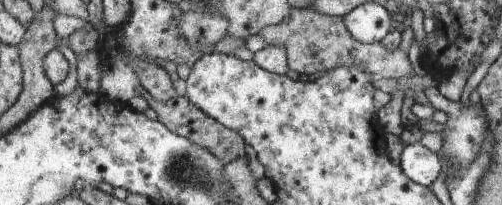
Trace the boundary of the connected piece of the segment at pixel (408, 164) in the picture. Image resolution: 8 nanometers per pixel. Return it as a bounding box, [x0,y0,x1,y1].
[400,143,442,187]

